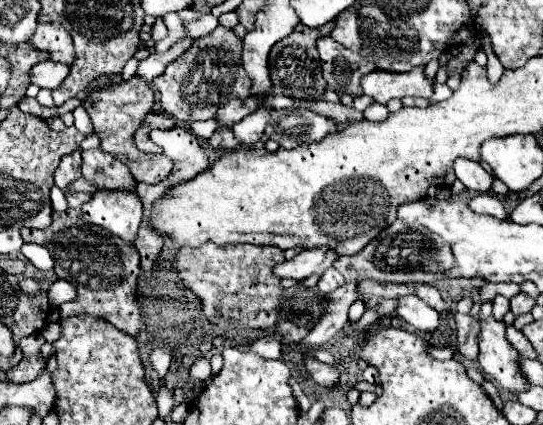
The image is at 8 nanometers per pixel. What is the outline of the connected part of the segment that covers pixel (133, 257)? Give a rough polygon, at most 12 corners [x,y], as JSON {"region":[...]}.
{"region":[[90,193],[24,243],[76,287],[60,317],[96,315],[136,337],[136,247],[84,221]]}

